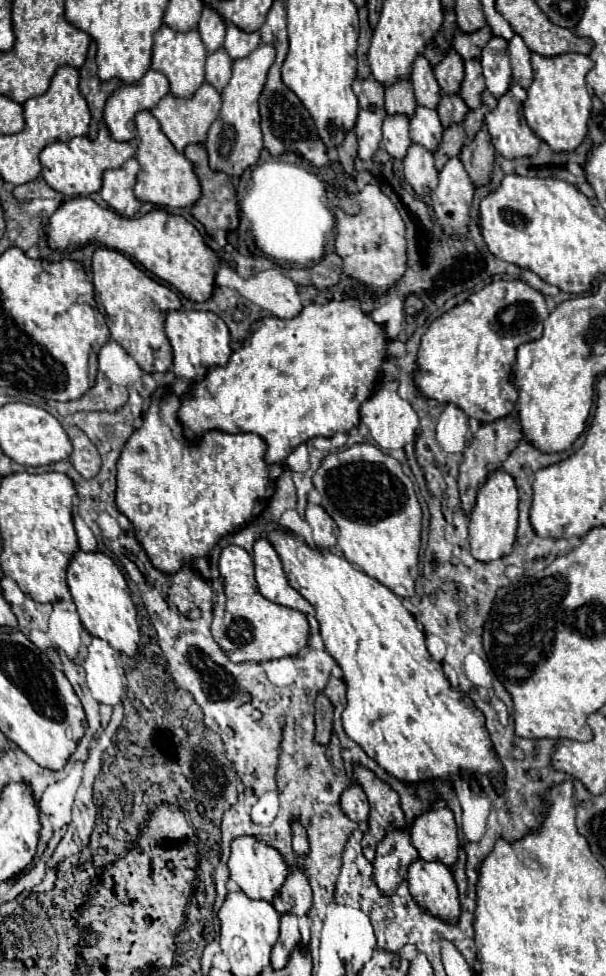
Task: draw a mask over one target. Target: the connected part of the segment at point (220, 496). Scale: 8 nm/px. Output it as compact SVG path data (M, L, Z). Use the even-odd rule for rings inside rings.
M164 396L152 402L144 414L142 426L128 438L118 460L118 486L116 506L132 522L136 540L144 546L152 566L162 574L176 574L182 566L192 564L196 558L208 556L210 548L238 526L252 522L254 506L264 500L268 490L268 466L264 464L266 444L256 434L224 434L218 430L206 432L202 440L192 446L184 438L184 430L176 418L180 408L178 396ZM140 504L148 504L150 512L142 514Z

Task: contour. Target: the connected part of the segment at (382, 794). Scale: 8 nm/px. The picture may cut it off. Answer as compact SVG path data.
M356 766L354 776L370 800L370 820L368 820L368 832L362 838L362 850L364 850L364 858L372 862L376 854L376 846L384 838L386 830L390 826L402 830L406 826L406 820L400 810L398 794L386 782L378 780L374 772L370 772L364 766Z

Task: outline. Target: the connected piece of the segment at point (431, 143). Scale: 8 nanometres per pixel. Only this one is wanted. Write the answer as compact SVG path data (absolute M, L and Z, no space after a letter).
M416 108L414 118L410 120L410 138L414 144L424 146L430 152L436 152L440 146L440 134L444 132L436 110L430 108Z

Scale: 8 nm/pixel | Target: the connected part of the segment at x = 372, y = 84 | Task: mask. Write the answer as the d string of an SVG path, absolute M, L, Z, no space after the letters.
M372 76L366 80L356 80L354 82L354 94L360 102L360 108L384 108L384 86L378 84Z

